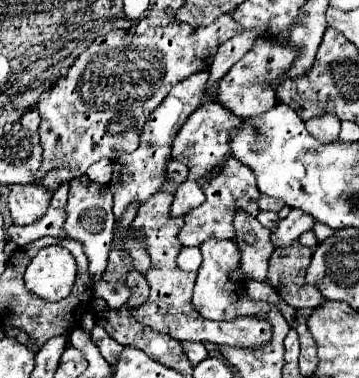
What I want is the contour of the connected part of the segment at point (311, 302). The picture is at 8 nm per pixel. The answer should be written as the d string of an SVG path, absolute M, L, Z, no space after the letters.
M295 241L287 249L275 249L269 267L269 283L277 289L281 299L295 309L315 309L325 299L319 289L307 285L305 273L311 263L311 249Z

